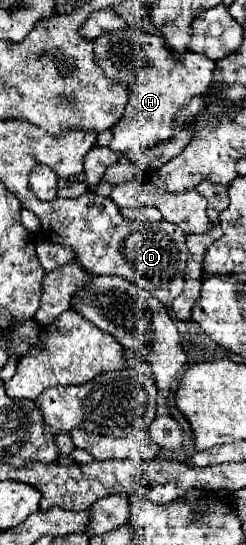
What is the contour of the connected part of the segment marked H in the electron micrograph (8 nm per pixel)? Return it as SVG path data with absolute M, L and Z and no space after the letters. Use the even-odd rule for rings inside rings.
M130 28L122 32L110 32L108 36L94 40L94 50L96 62L104 74L130 86L124 118L112 128L114 138L110 148L120 152L128 148L150 148L162 140L168 140L174 134L174 120L178 118L178 112L184 110L194 96L210 90L216 70L216 60L198 56L194 52L174 58L164 38L146 32L134 32Z

